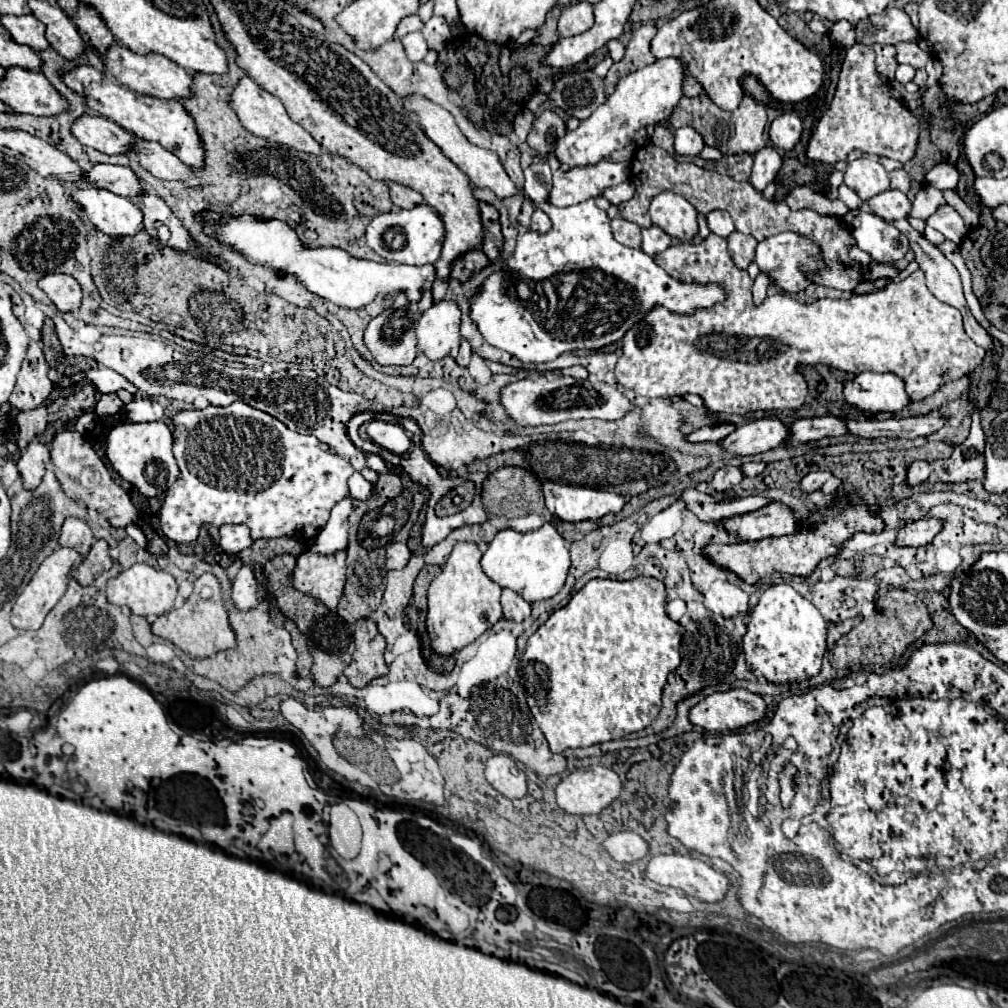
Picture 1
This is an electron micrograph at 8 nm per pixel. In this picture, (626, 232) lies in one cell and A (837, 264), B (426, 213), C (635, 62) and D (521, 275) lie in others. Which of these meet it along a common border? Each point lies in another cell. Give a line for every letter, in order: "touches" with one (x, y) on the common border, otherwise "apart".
A: touches (631, 221)
B: apart
C: apart
D: touches (619, 241)

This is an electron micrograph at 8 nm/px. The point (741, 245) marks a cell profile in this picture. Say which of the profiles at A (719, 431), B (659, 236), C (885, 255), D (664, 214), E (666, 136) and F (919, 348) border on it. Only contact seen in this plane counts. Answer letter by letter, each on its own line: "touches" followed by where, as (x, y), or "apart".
A: apart
B: apart
C: apart
D: apart
E: apart
F: touches (732, 258)

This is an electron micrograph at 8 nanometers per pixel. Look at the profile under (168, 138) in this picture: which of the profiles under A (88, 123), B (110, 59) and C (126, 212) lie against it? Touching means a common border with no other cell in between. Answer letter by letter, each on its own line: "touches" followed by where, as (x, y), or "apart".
A: touches (114, 123)
B: touches (134, 90)
C: apart

